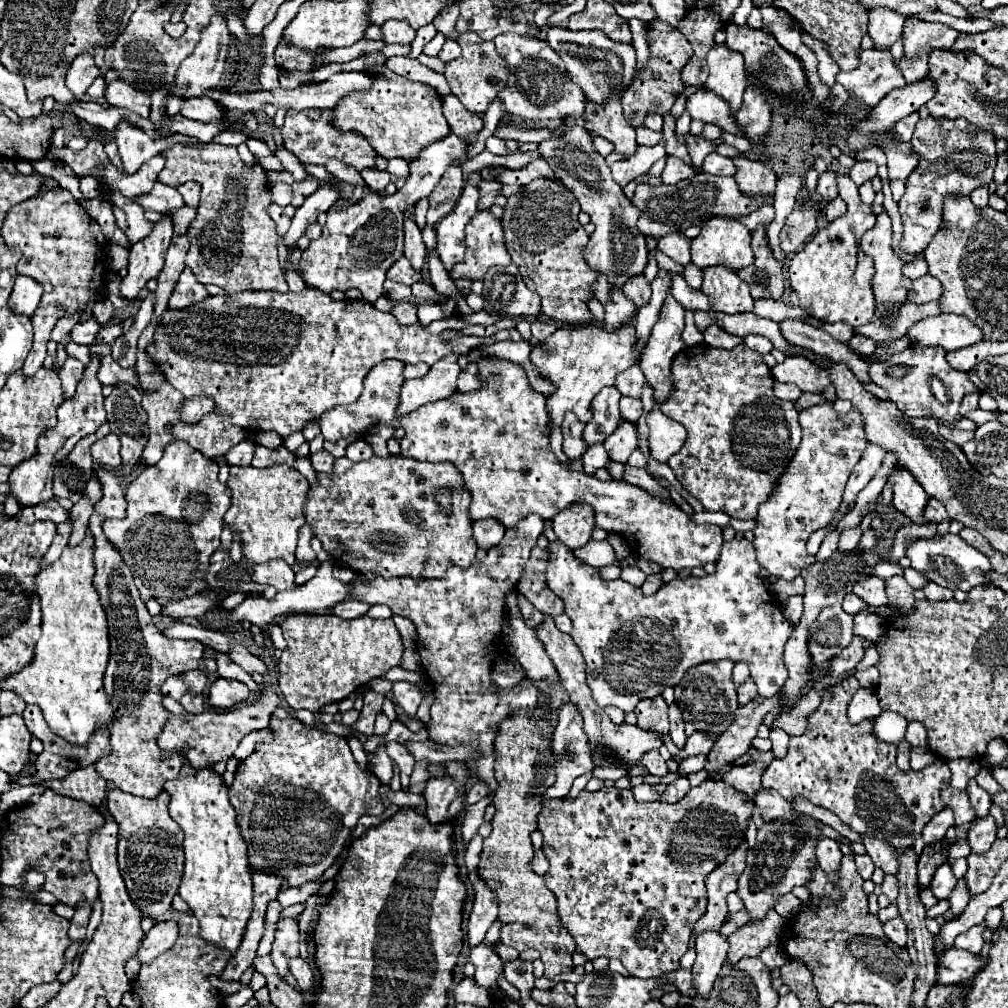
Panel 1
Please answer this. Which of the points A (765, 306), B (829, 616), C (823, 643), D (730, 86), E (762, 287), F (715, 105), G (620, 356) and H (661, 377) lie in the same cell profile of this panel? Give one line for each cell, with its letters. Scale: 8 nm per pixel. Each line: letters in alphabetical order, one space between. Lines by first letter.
A
B C
D
E
F
G
H

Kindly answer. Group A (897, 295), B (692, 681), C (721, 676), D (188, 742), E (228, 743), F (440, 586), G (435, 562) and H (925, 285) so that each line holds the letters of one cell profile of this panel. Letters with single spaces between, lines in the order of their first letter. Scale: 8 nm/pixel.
A
B C
D E
F
G
H

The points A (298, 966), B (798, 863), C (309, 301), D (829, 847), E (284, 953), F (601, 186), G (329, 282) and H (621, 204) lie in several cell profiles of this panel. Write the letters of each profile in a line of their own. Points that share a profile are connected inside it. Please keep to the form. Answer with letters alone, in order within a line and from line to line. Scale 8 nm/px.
A
B
C
D
E
F H
G

